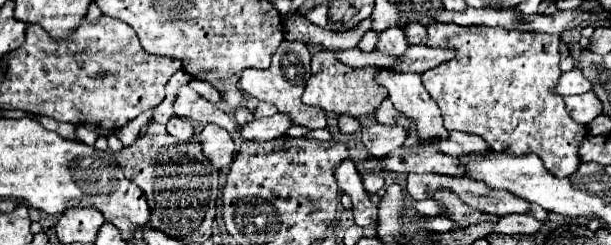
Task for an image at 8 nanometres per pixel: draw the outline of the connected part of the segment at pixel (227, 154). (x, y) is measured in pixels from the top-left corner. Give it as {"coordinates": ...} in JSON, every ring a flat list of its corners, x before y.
{"coordinates":[[207,125,201,131,201,137,197,137,197,141,201,141,203,155,211,161,211,165,217,171,223,171,231,165,235,157,235,145,233,145,231,135,225,129,217,125]]}

